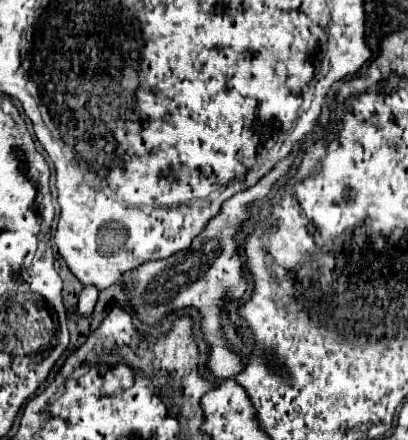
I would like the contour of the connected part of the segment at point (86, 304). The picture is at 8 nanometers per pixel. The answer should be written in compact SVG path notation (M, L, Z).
M91 285L89 287L83 287L83 291L79 295L79 305L77 305L77 313L81 317L89 317L93 313L93 307L97 303L97 295L99 295L99 291L93 289Z

